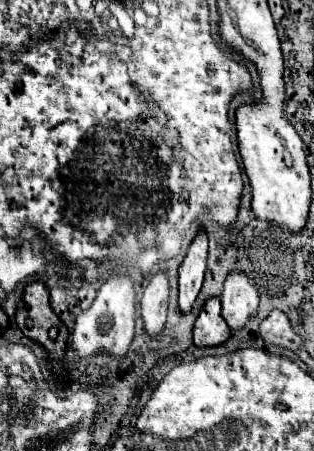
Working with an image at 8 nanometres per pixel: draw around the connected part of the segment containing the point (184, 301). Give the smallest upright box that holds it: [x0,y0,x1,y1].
[179,232,207,314]

